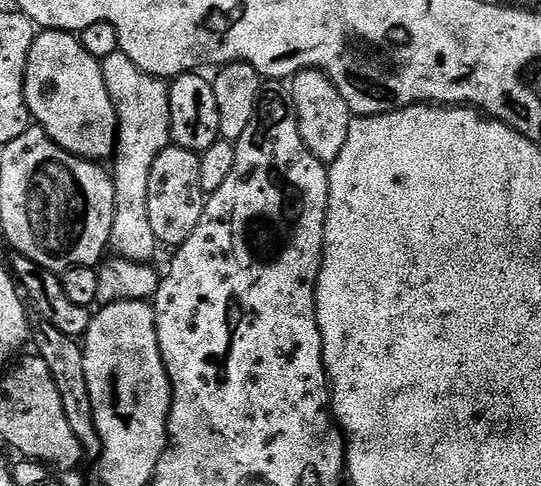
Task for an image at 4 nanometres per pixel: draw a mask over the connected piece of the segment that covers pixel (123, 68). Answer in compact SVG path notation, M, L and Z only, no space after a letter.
M119 51L100 62L100 70L116 108L116 166L110 169L114 183L114 223L110 227L108 249L120 257L105 260L99 266L96 274L98 291L100 295L155 295L161 274L138 261L150 260L158 250L154 230L150 227L150 215L146 211L146 191L150 191L150 167L154 167L154 159L162 155L172 140L169 82L142 71Z

